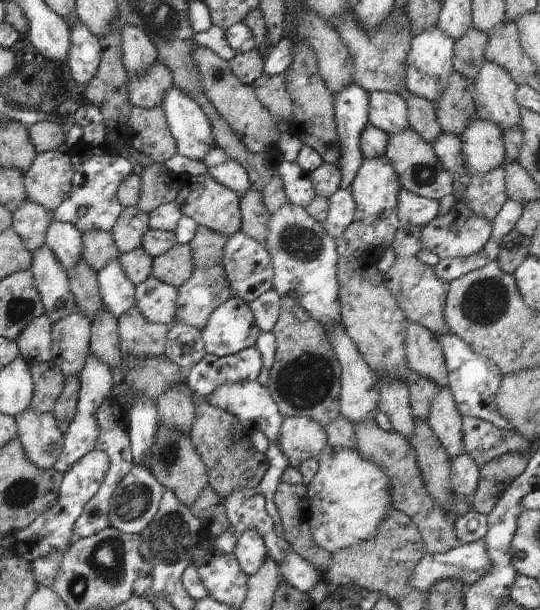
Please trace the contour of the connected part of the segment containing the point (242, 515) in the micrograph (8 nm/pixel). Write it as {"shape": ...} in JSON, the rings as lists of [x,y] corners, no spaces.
{"shape":[[[245,488],[240,489],[239,491],[234,491],[234,493],[226,497],[226,500],[224,501],[224,509],[230,527],[225,533],[222,533],[213,539],[213,546],[215,549],[214,555],[223,556],[233,553],[238,537],[240,537],[244,531],[252,529],[262,537],[268,555],[274,559],[274,562],[278,564],[284,561],[284,557],[286,557],[286,553],[288,553],[288,549],[291,549],[291,546],[281,535],[278,535],[278,531],[274,529],[274,521],[272,521],[272,517],[266,513],[265,498],[260,495],[256,489]]]}

